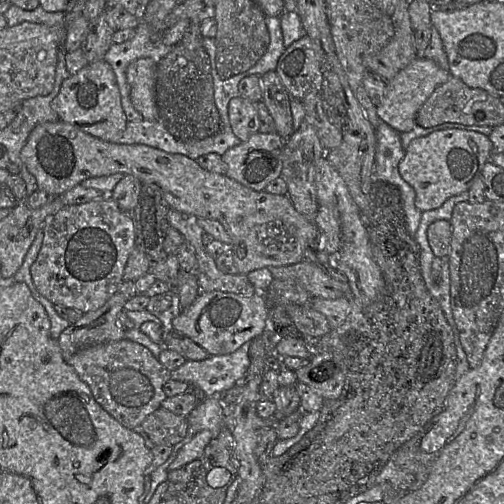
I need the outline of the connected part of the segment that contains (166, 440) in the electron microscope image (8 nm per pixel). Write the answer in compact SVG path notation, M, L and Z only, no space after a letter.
M160 407L145 418L140 428L152 444L174 446L187 435L188 420Z

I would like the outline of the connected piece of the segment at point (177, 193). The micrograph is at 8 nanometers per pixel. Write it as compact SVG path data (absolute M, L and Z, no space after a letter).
M45 122L36 126L21 150L22 162L35 177L37 190L58 196L90 177L115 173L133 175L142 184L157 184L169 208L195 218L219 221L232 239L234 263L239 274L270 267L300 263L307 259L307 250L318 241L319 229L293 206L288 195L276 195L266 191L255 191L224 174L202 168L196 160L180 154L170 154L158 148L142 144L115 144L96 138L76 126L63 122Z

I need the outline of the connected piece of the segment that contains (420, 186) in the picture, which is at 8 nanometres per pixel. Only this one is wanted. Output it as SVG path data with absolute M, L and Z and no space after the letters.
M447 128L412 140L398 170L415 191L416 208L424 212L436 209L451 196L469 190L491 155L492 143L488 136L471 130Z

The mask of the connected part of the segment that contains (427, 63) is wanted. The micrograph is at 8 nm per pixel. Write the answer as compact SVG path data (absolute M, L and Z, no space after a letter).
M417 57L397 75L387 81L384 97L377 105L378 117L400 133L411 131L416 126L416 115L433 91L445 83L451 74L433 60Z

